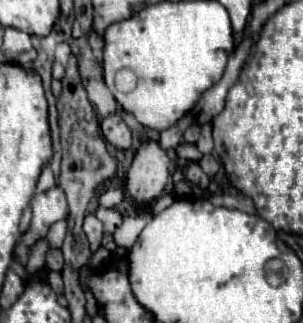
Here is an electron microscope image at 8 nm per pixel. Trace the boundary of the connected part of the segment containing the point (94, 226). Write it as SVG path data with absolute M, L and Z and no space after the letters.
M87 215L83 231L85 231L87 239L89 239L91 251L97 251L101 247L101 241L103 241L103 223L95 215Z

